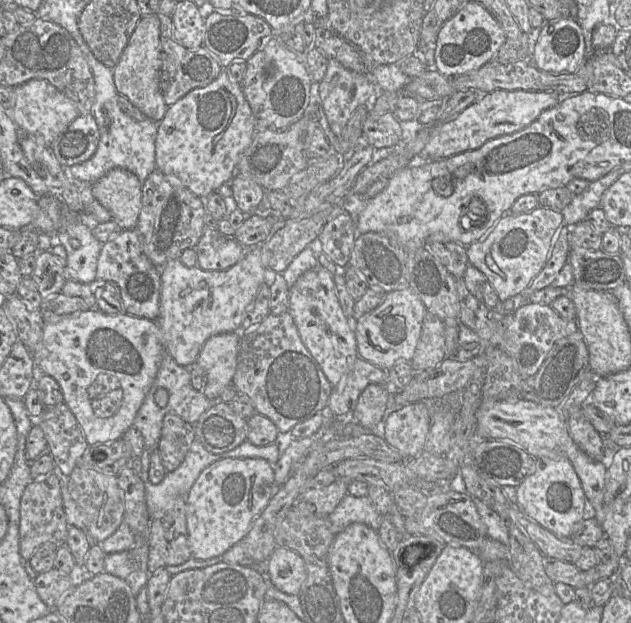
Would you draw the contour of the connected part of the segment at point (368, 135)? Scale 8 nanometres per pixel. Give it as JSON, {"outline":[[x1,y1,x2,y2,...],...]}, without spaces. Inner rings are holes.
{"outline":[[392,113,368,115,362,125,362,139,375,149,393,147,402,141,403,128]]}

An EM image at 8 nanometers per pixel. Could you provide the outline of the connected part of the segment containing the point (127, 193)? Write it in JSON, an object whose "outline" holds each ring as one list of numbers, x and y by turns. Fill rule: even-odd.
{"outline":[[115,168,92,183,92,195,123,230,136,228,143,184,125,169]]}

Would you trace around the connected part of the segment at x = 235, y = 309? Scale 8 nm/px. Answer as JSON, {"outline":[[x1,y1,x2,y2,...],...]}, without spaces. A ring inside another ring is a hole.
{"outline":[[261,246,245,248,243,257,224,271,202,270,198,266,186,267,179,259,170,260,161,267,160,313,156,322,163,334,165,350,178,365,189,369,207,339,217,334,240,330,244,313,264,283,266,271,261,261]]}

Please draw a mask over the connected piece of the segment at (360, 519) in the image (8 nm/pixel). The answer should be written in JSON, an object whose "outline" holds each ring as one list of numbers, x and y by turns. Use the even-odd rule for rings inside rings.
{"outline":[[346,494,334,511,329,514,330,530,336,535,352,523,362,523,378,530,382,517,367,496,354,497]]}

